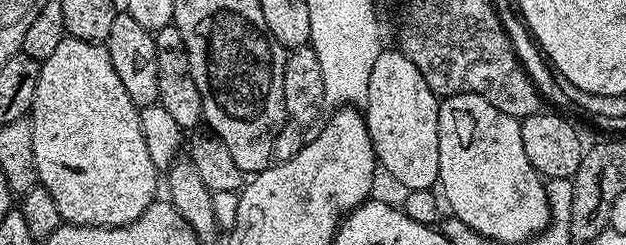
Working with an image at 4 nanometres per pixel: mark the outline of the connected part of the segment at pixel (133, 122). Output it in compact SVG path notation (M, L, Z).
M64 38L52 52L52 57L41 60L40 81L36 85L34 110L32 112L32 150L36 152L34 168L38 181L48 193L52 193L52 201L56 201L56 209L60 209L63 220L76 227L123 227L136 221L143 215L150 204L155 202L154 195L160 191L160 173L156 165L152 165L152 157L148 157L148 148L144 146L144 133L140 133L140 108L128 97L124 85L120 85L120 77L116 77L116 69L112 69L112 57L102 43L89 43L83 39Z

